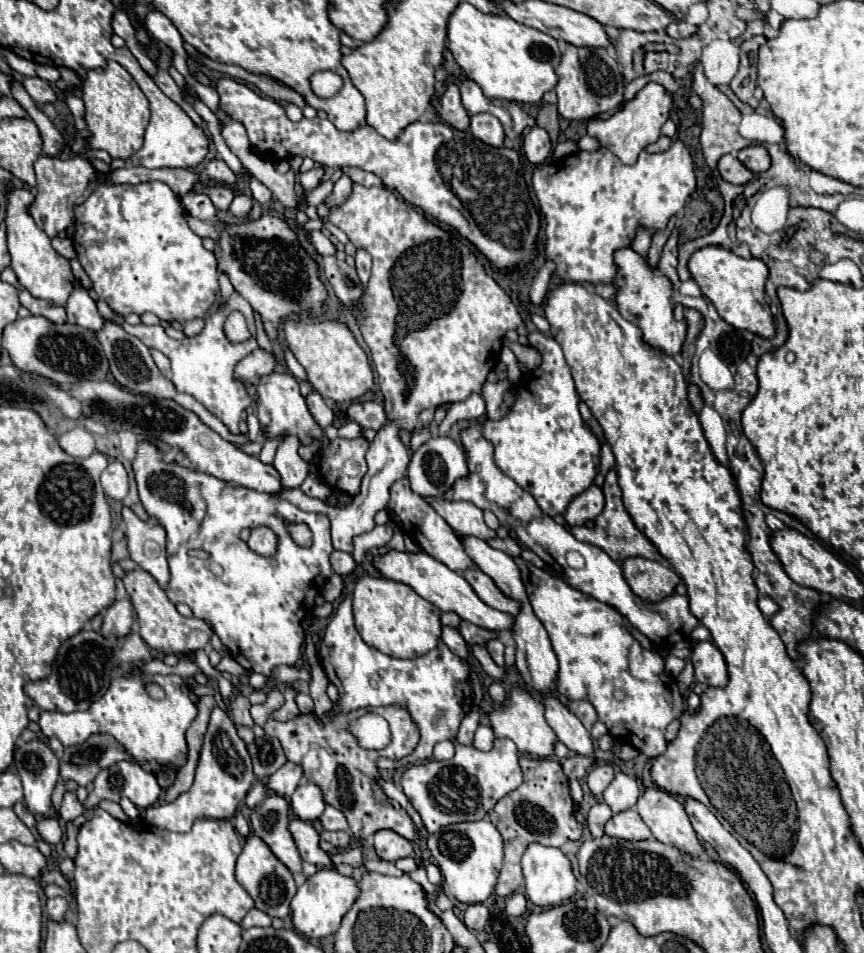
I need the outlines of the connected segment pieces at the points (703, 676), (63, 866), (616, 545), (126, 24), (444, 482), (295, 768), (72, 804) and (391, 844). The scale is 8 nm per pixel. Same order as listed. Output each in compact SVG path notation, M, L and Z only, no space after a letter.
M697 643L693 647L693 667L695 667L695 681L705 683L709 687L725 687L729 681L727 663L723 653L711 643Z
M63 858L59 863L60 871L69 880L71 891L75 891L75 881L74 881L74 861L73 859Z
M609 469L605 475L605 483L603 483L603 495L605 495L605 509L603 513L595 519L595 529L587 529L587 527L579 527L579 541L587 541L587 543L597 543L615 563L623 563L629 557L645 557L645 559L653 559L659 563L665 563L665 557L655 549L655 545L635 527L635 523L631 521L629 513L623 507L621 501L621 487L617 483L617 473L615 469Z
M117 11L117 13L113 15L113 31L115 31L121 39L125 39L129 51L135 55L135 59L139 61L139 65L141 65L151 77L155 77L157 67L155 67L155 63L149 59L149 55L145 53L143 45L137 41L135 27L131 25L131 21L129 21L129 17L127 17L125 11Z
M433 435L429 441L425 441L413 455L407 465L407 479L411 483L411 491L419 497L435 497L445 499L445 493L455 485L457 479L463 479L469 475L467 457L461 445L457 445L449 435Z
M287 761L279 771L275 771L275 773L269 777L267 787L269 787L273 793L277 793L277 795L291 797L291 793L297 789L297 785L299 785L301 779L303 779L303 769L301 769L301 765Z
M69 791L65 793L59 815L61 815L63 821L73 821L73 819L77 819L77 817L83 815L83 805L77 801L75 793L69 793Z
M381 829L375 833L375 851L385 861L397 861L401 857L413 855L413 843L397 835L395 831Z

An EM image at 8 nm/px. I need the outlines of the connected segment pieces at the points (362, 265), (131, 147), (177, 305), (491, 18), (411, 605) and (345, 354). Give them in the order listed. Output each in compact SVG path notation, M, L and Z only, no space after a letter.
M357 249L357 253L355 253L355 267L357 267L359 279L365 285L367 279L369 279L369 271L371 271L371 255L365 249Z
M109 61L103 71L89 71L83 81L83 101L85 101L85 123L89 137L85 145L89 149L103 149L113 159L127 161L143 145L143 133L149 123L149 101L133 81L133 77L115 61Z
M149 181L149 183L139 183L139 185L109 185L109 183L103 183L103 185L99 185L99 187L91 193L91 197L89 197L83 205L79 205L79 207L75 209L75 237L73 237L75 243L73 243L73 245L75 245L75 251L77 251L77 259L79 259L79 263L83 265L85 273L91 277L95 293L97 293L101 299L105 299L105 301L111 305L113 311L117 311L117 313L123 315L123 317L127 317L129 313L143 315L145 311L151 311L151 313L155 313L161 321L177 319L177 321L181 321L181 323L185 323L185 321L189 321L189 319L203 319L203 317L205 317L207 309L213 305L215 295L217 295L217 291L219 291L219 283L217 283L217 261L215 261L215 255L213 255L213 253L209 253L209 251L203 249L201 237L197 237L197 235L189 229L189 225L187 225L183 213L185 213L185 209L183 209L181 201L179 201L179 199L175 197L175 193L173 193L165 183L161 183L161 181Z
M461 3L449 19L447 41L449 51L467 79L475 81L489 99L539 103L557 85L555 55L559 63L559 43L551 35L521 25L507 15L487 15L469 3Z
M361 577L353 591L355 627L363 641L391 657L419 657L441 641L441 611L419 597L409 585L385 577Z
M287 321L283 331L285 331L285 339L291 353L305 367L311 387L323 399L333 399L335 403L351 403L373 387L373 373L371 373L367 355L357 345L353 333L343 323L339 321L321 321L321 323Z

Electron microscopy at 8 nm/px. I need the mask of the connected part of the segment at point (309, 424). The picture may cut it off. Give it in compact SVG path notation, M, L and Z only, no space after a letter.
M271 373L261 377L257 383L257 393L259 393L257 415L259 415L261 427L267 431L267 437L287 433L287 435L297 435L301 443L311 443L313 439L321 439L325 445L329 441L323 437L323 429L317 427L317 423L313 421L305 405L305 399L299 393L299 383L291 373Z

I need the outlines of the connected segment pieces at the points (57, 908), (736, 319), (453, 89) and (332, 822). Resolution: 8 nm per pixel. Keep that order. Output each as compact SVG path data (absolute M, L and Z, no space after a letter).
M53 897L53 899L47 899L47 905L45 905L49 917L61 921L65 917L65 911L67 911L67 899L63 897Z
M709 245L691 255L689 271L701 287L701 293L715 305L721 319L725 319L729 325L753 331L761 337L775 335L775 323L769 305L765 303L765 281L769 277L769 269L761 259L743 259L733 251Z
M449 83L447 91L441 97L441 119L459 131L469 131L469 113L465 111L459 95L459 87Z
M327 805L327 809L325 809L323 815L321 815L321 823L323 823L323 829L349 833L349 823L347 823L345 815L343 815L339 809L335 809L333 805Z

